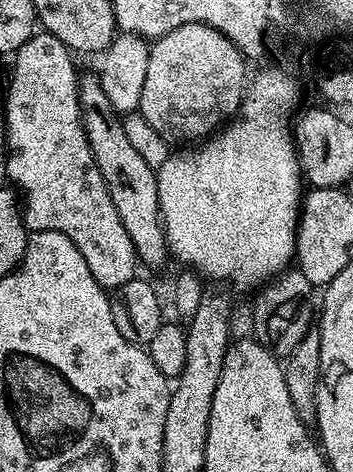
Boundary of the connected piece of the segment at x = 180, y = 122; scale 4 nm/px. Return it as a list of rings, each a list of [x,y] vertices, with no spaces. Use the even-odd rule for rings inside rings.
[[[203,23],[179,26],[150,45],[139,114],[170,144],[189,144],[214,133],[239,111],[249,73],[241,51]]]

